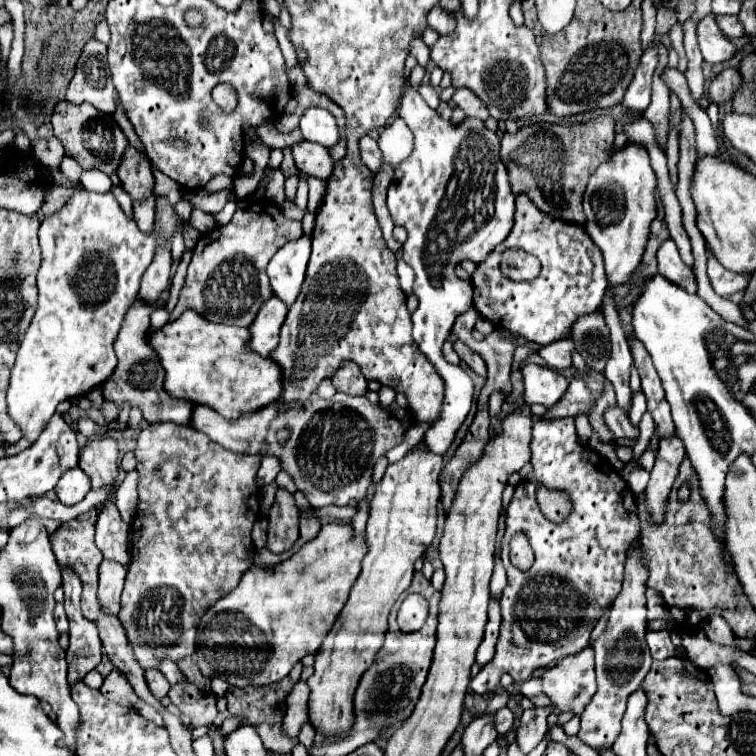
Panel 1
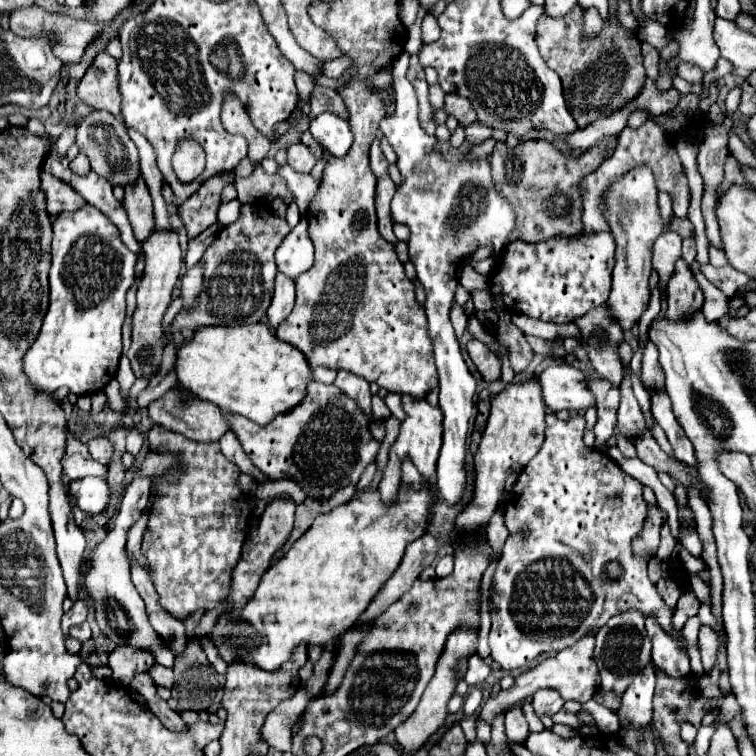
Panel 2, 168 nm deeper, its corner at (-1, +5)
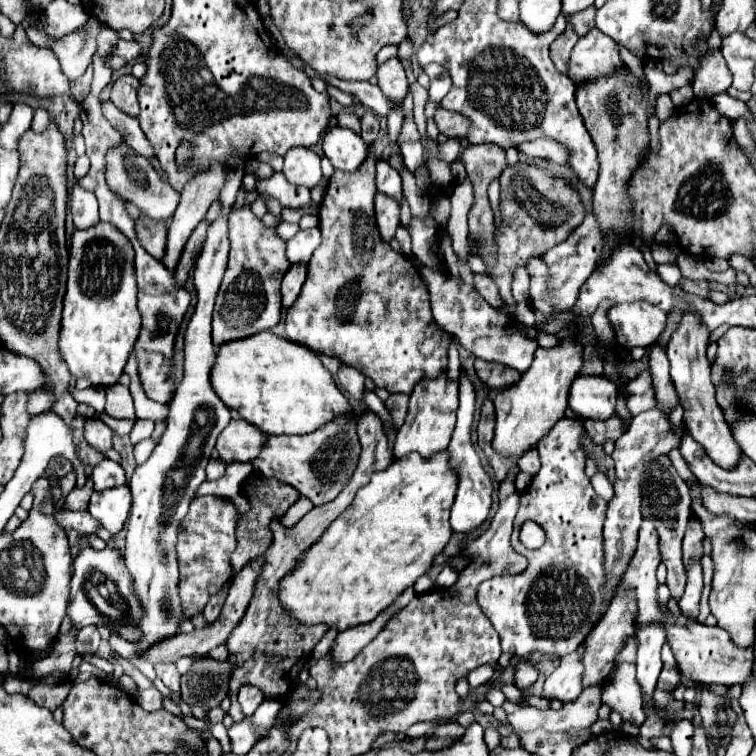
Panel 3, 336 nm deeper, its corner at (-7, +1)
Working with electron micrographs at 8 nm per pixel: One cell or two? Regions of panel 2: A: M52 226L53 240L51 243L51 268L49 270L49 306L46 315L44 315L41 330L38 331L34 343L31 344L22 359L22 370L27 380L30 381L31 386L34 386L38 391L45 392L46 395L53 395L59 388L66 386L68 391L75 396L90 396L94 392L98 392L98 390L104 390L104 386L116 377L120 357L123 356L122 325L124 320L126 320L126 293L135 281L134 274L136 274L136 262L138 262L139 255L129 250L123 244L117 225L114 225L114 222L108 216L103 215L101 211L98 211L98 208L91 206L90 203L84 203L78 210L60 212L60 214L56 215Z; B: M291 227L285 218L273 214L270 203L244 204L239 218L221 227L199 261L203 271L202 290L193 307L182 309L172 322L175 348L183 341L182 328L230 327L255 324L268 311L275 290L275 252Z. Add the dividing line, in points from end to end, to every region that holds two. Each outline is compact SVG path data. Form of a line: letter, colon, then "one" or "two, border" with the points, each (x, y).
A: one
B: one

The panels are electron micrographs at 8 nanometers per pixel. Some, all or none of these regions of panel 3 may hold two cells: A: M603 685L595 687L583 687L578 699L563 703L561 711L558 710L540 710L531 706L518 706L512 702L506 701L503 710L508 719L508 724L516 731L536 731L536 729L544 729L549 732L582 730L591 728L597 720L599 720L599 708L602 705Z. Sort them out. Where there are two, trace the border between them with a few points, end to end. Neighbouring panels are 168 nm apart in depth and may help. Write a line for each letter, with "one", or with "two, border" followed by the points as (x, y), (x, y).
A: one

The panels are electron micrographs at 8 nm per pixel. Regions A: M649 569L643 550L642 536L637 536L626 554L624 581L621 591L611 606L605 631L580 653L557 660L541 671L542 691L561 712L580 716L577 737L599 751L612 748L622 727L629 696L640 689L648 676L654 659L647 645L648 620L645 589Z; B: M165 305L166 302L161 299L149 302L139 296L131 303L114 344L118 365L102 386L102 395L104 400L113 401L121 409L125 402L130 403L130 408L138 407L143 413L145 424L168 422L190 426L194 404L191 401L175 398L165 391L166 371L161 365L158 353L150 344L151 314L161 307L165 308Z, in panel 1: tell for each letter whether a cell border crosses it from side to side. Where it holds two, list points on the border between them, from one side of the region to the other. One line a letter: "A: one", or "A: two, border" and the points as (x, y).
A: two, border (593, 646), (593, 667), (596, 687), (591, 699), (580, 715)
B: one

